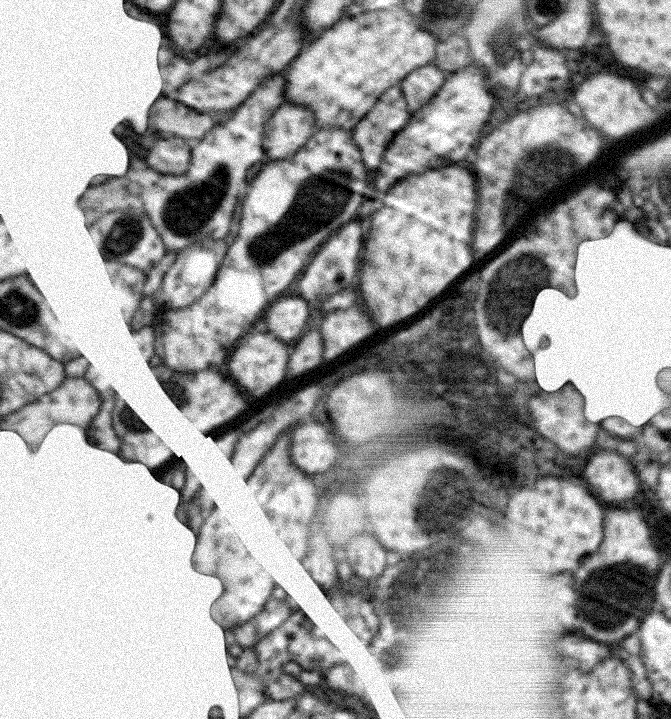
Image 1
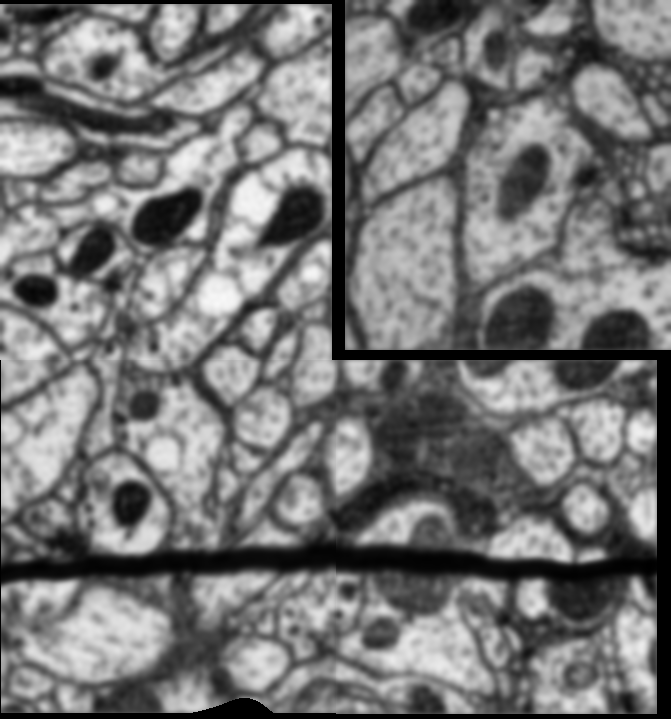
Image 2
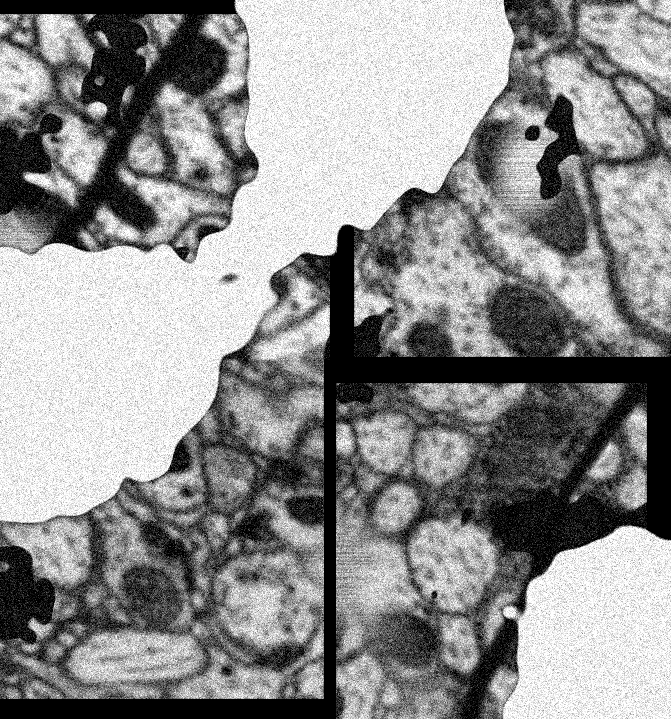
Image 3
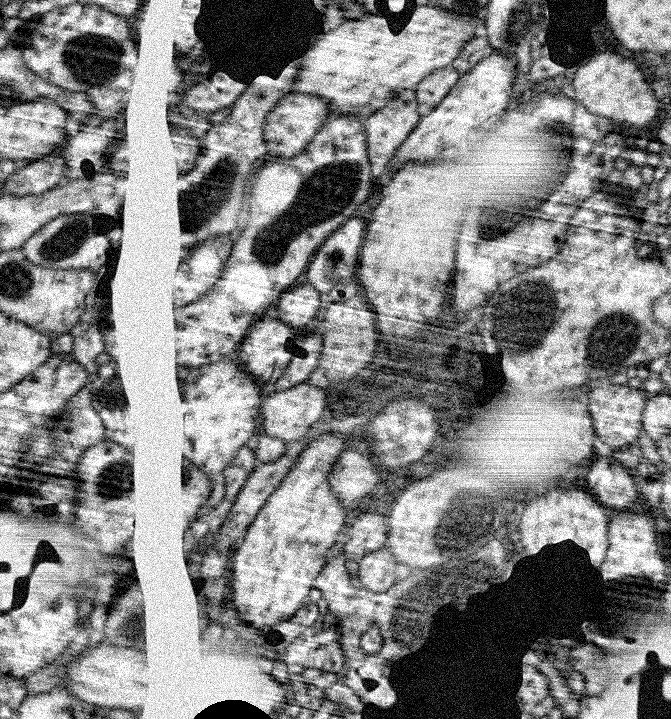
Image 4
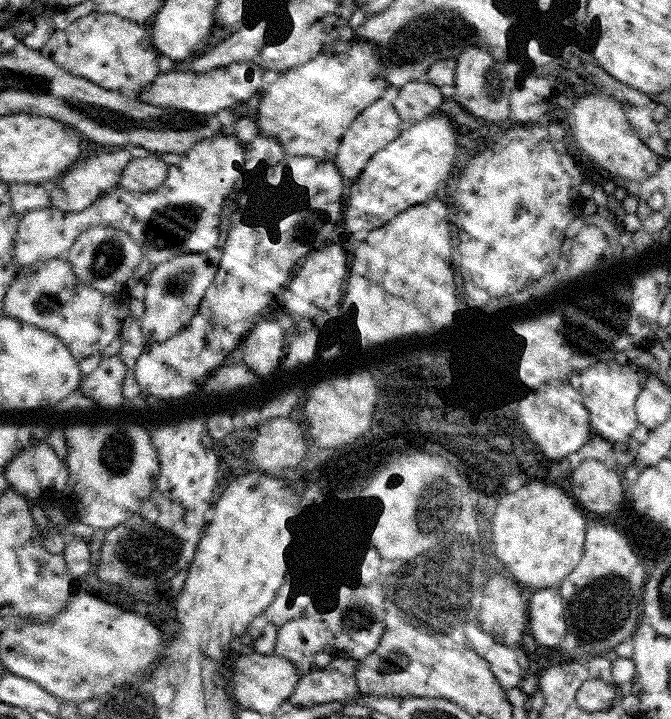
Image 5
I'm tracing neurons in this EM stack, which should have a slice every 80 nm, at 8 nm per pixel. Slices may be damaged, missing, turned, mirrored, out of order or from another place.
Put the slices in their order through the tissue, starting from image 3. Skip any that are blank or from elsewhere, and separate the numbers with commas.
3, 4, 1, 2, 5

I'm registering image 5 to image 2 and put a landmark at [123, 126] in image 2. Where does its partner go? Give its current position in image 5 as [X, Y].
[129, 125]

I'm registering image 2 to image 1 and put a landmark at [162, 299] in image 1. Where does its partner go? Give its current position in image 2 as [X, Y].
[131, 310]

